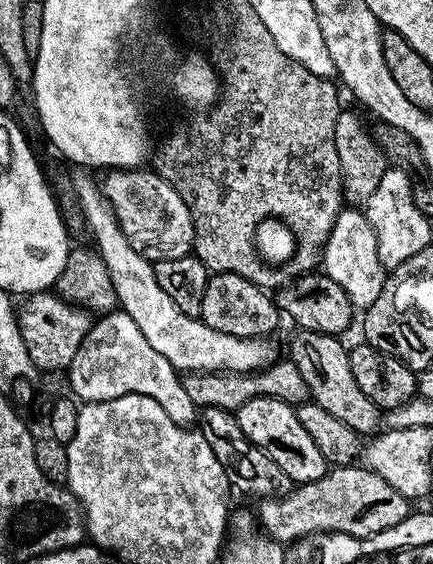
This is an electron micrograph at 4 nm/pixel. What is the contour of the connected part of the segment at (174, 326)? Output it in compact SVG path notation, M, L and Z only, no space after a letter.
M76 169L73 172L70 178L75 202L84 215L87 232L92 233L95 251L109 270L118 304L127 315L134 317L134 325L142 329L142 337L150 341L150 346L162 353L162 357L166 357L166 361L170 361L170 365L180 373L252 372L252 363L260 363L260 342L241 343L236 337L210 329L203 319L179 307L166 294L166 289L162 289L157 268L142 257L130 241L126 241L126 233L122 233L122 225L118 225L118 217L97 180L95 183L87 170Z

